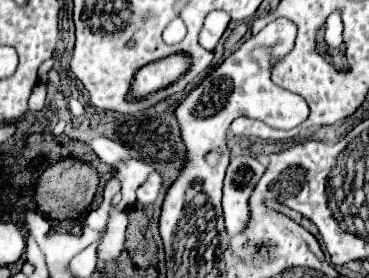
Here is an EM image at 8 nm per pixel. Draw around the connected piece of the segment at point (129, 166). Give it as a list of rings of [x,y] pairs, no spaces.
[[[129,159],[123,165],[115,165],[113,167],[113,175],[117,179],[121,179],[123,189],[121,189],[121,202],[115,206],[116,209],[131,209],[135,203],[135,193],[137,189],[147,181],[147,177],[153,173],[155,169],[149,163],[143,163],[139,159]]]

